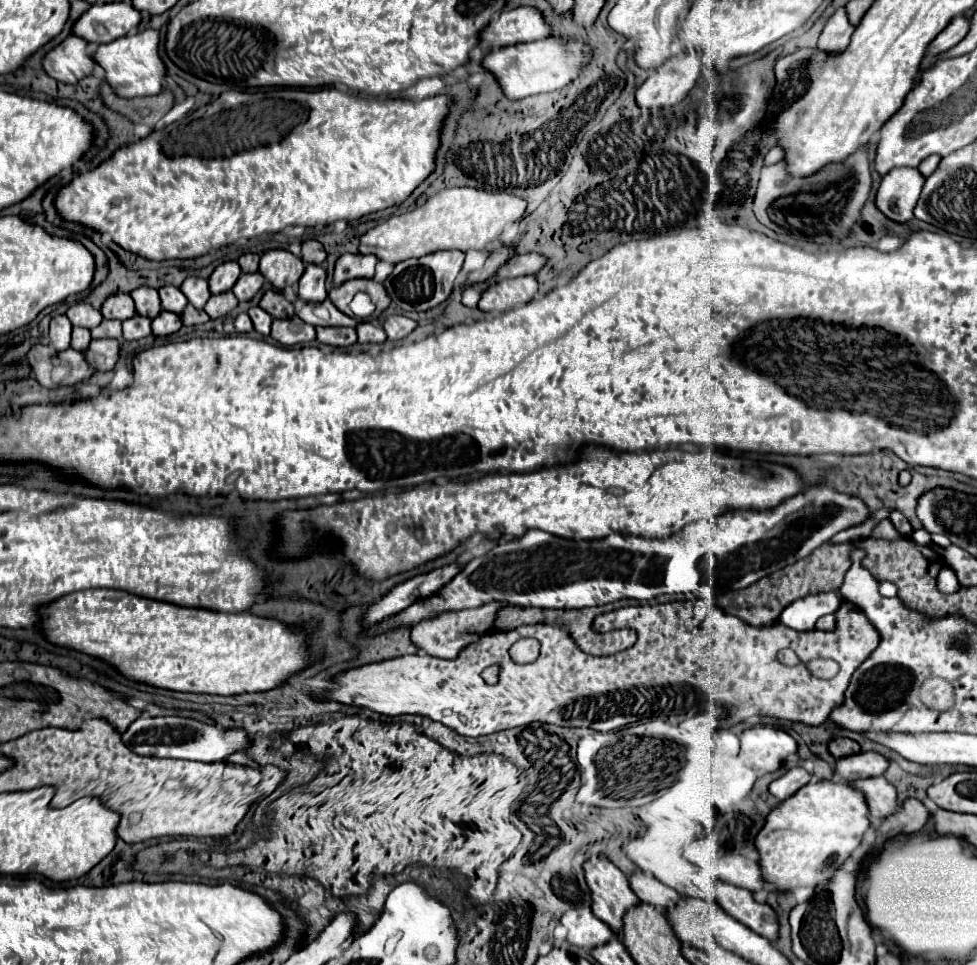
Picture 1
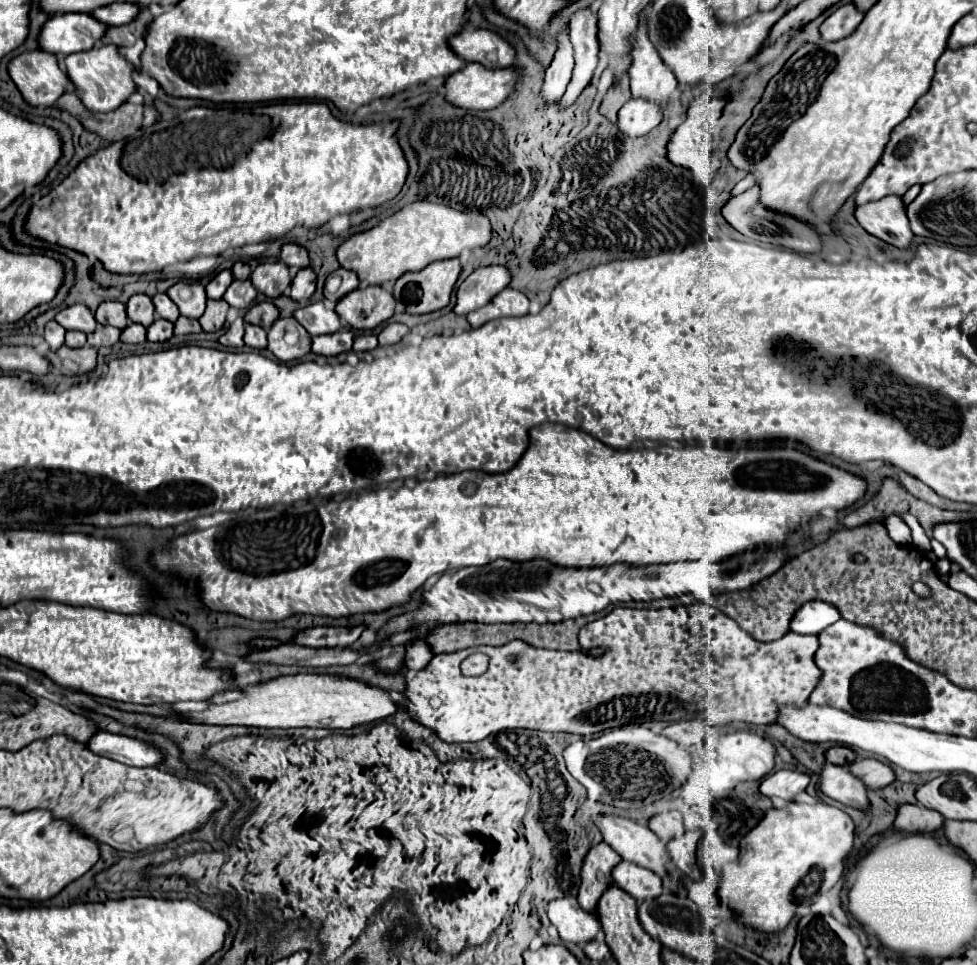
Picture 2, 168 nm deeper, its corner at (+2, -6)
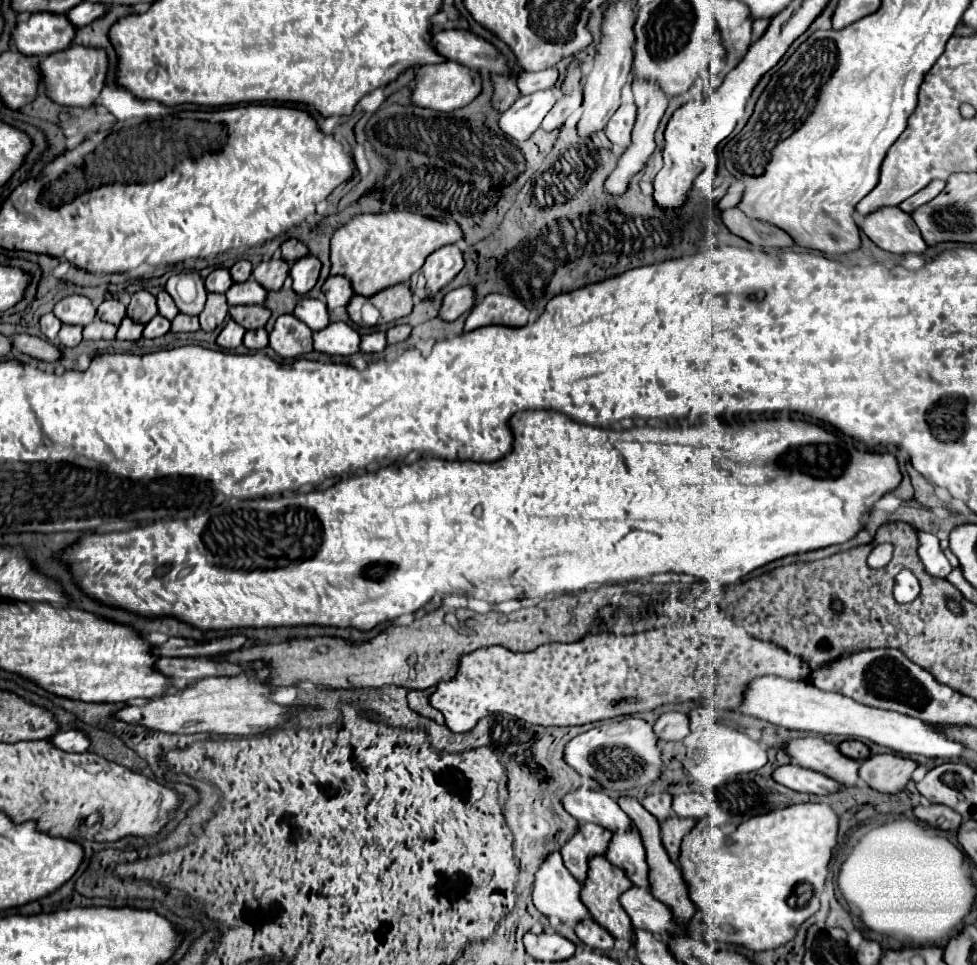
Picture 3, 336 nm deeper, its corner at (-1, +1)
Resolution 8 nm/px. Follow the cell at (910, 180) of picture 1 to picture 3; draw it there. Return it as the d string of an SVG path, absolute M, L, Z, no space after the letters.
M882 206L860 220L860 230L882 250L892 254L922 254L926 242L922 240L912 216L894 206Z

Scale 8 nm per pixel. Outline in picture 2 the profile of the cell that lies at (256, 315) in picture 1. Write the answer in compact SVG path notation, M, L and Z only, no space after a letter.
M245 325L245 337L243 337L247 347L253 349L265 349L267 347L267 333L257 327L257 325Z

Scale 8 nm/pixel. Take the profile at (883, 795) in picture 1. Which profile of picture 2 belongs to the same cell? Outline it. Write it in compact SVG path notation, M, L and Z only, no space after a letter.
M823 763L823 769L819 773L819 789L823 795L855 807L855 809L869 809L869 799L867 799L867 787L851 775L847 765L833 765L833 763Z

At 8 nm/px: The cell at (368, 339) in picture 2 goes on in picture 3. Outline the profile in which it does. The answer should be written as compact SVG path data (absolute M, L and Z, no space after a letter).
M382 330L362 336L362 342L360 342L362 352L382 352L384 348L386 348L386 334Z

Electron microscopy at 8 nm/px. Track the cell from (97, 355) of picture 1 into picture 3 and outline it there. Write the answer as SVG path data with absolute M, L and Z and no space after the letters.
M20 334L20 336L12 338L12 344L14 344L14 348L22 350L24 354L30 354L32 358L38 358L44 362L58 362L62 358L60 346L46 342L42 338L30 336L30 334Z

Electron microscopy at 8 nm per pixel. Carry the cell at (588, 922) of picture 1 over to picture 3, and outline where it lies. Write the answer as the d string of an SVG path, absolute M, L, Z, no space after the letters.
M554 852L536 872L532 900L544 916L558 918L564 924L578 924L590 916L580 890L582 886L564 866L560 852Z

